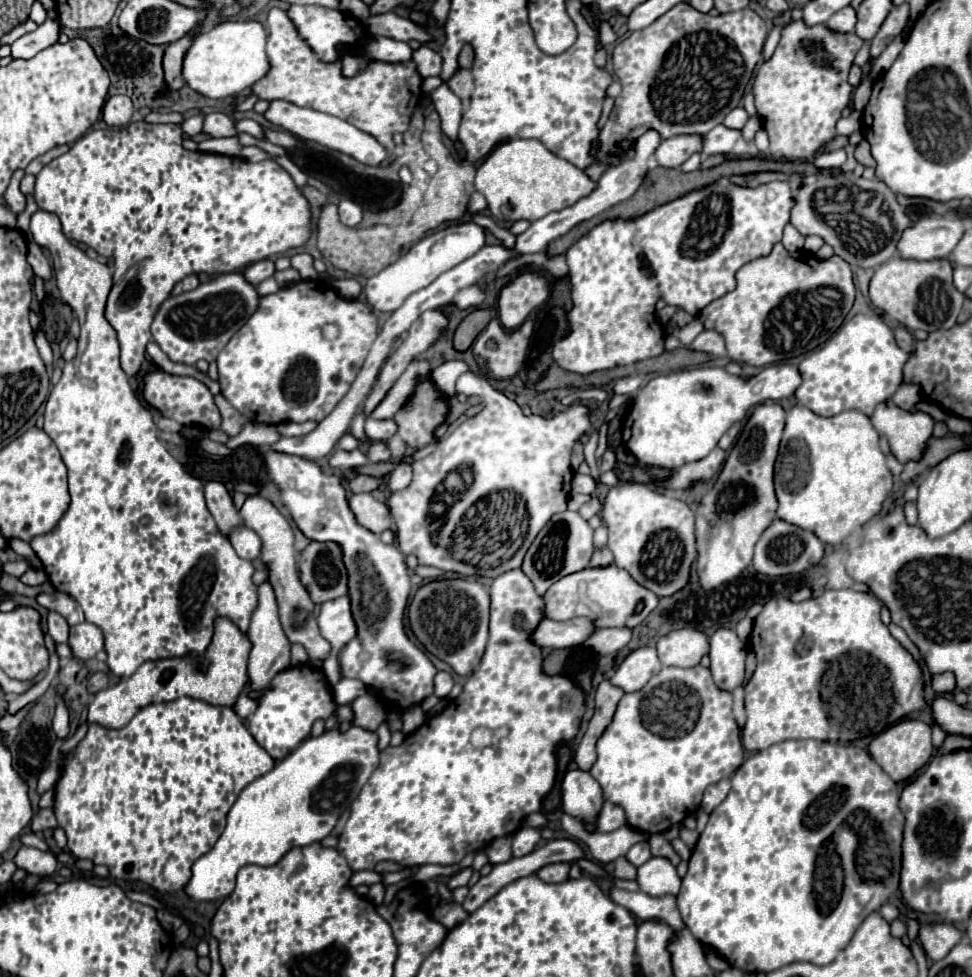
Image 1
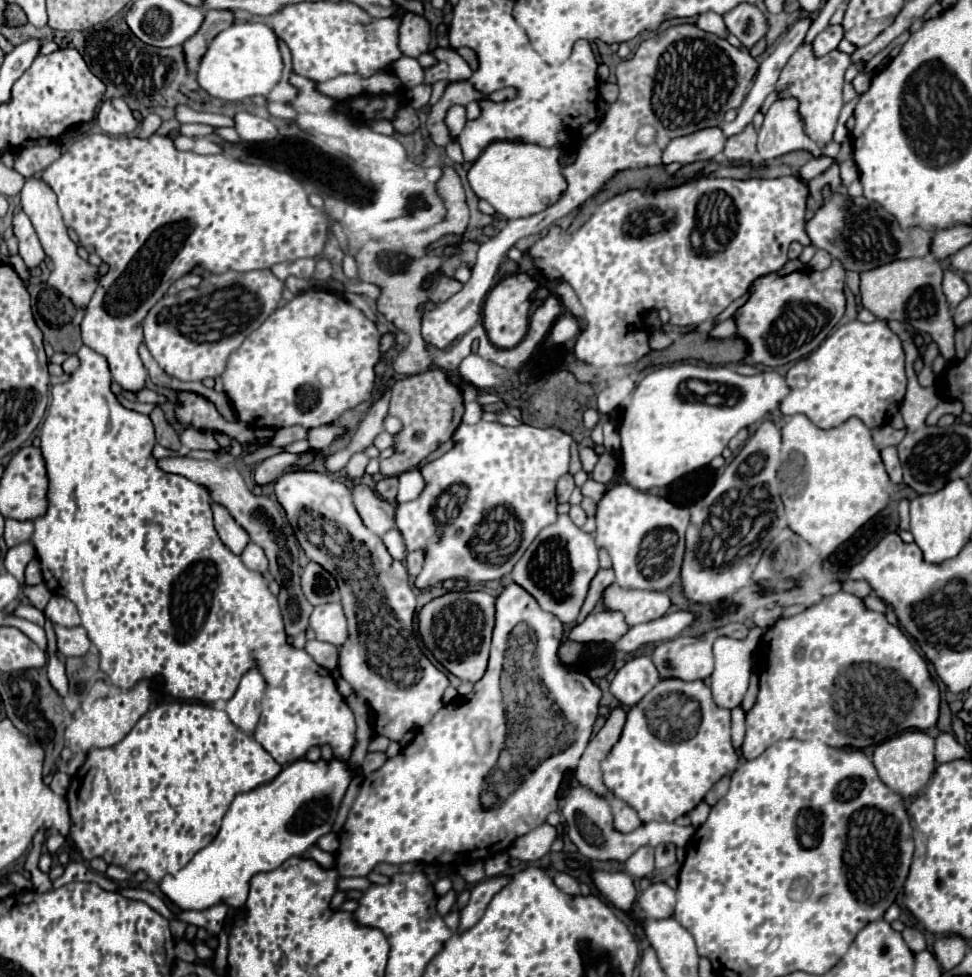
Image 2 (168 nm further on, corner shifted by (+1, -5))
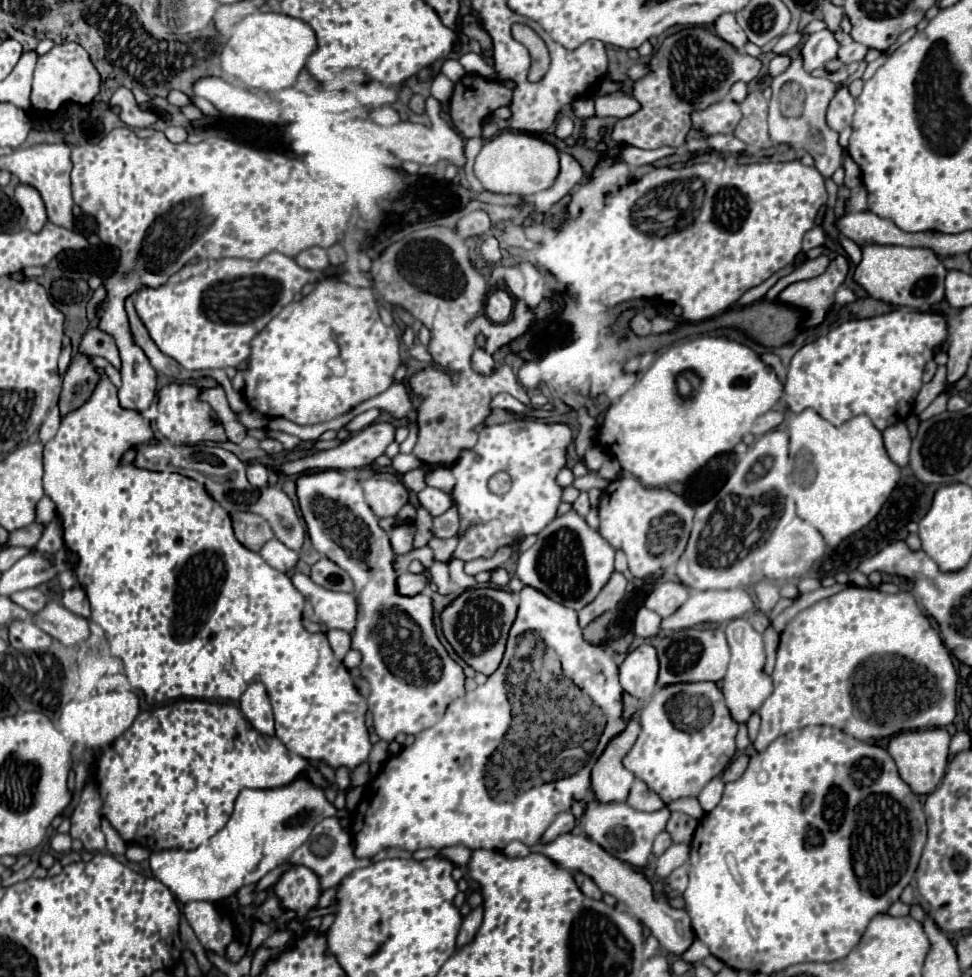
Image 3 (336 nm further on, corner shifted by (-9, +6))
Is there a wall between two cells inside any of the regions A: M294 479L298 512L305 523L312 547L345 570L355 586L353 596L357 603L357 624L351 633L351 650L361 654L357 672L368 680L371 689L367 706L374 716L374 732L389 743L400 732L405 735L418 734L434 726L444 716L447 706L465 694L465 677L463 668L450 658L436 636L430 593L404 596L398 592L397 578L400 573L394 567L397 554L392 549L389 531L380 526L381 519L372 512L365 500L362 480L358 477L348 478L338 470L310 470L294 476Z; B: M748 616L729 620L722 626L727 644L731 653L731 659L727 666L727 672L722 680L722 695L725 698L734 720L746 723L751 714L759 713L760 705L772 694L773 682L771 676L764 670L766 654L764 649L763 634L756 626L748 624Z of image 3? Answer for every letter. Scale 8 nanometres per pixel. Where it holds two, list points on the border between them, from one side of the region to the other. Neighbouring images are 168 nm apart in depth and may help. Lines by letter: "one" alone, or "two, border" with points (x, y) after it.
A: one
B: one

